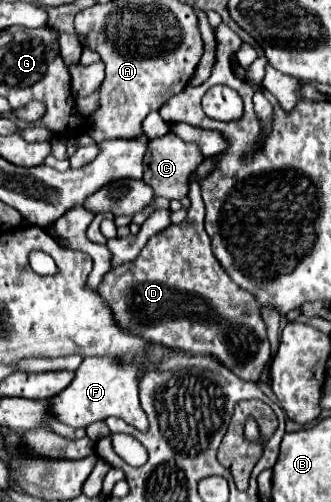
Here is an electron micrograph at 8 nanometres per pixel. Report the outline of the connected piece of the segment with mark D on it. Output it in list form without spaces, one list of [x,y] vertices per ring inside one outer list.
[[[192,183],[190,199],[192,205],[188,209],[188,217],[182,223],[170,225],[168,229],[150,237],[134,261],[110,267],[98,285],[98,293],[110,305],[122,329],[128,329],[140,337],[148,337],[150,341],[162,343],[166,347],[180,347],[190,353],[212,353],[240,379],[258,381],[270,357],[270,343],[266,339],[266,327],[260,317],[260,309],[256,301],[252,301],[252,295],[236,287],[236,283],[224,273],[224,269],[220,269],[220,263],[212,255],[210,237],[204,231],[204,203],[198,183]]]

